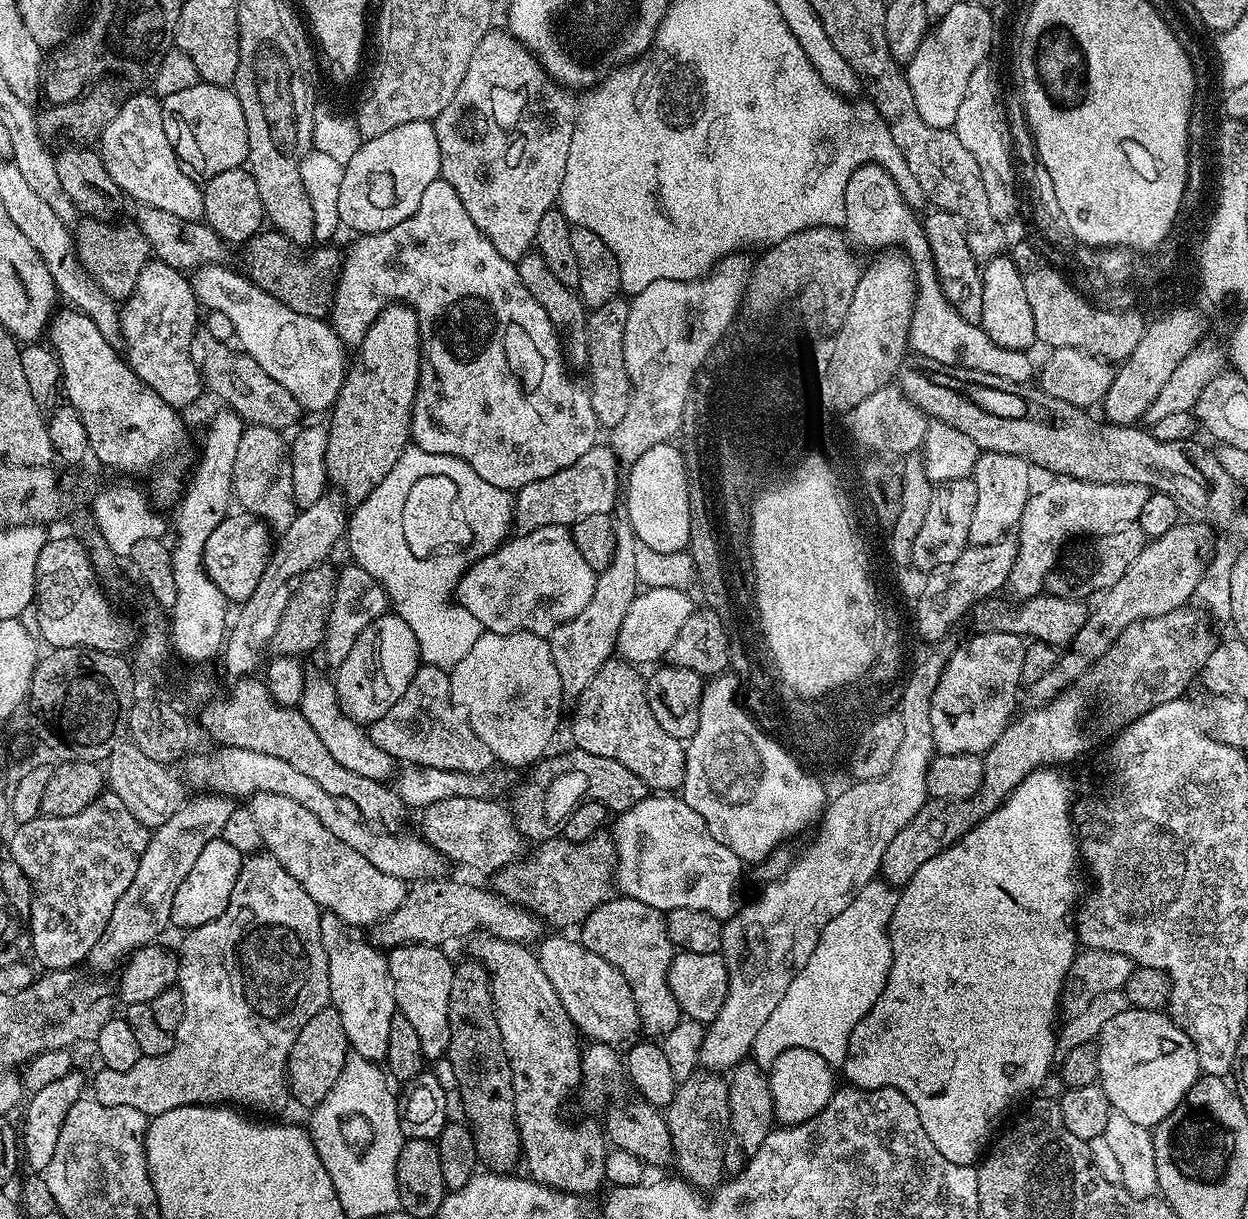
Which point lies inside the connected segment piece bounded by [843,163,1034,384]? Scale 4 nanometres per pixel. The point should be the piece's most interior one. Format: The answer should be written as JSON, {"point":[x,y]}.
{"point":[877,216]}

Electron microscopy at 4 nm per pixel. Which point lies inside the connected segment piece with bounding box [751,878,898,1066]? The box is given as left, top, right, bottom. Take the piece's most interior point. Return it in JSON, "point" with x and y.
{"point":[846,974]}

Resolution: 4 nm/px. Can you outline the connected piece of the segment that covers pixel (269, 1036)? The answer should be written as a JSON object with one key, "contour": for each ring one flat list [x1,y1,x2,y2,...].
{"contour":[[252,854,247,857,238,874,238,882,234,882,234,894,230,894,228,909,214,922,206,922,206,926,198,926,183,933,184,941,180,944,178,959,180,962,180,975,178,987,182,994,182,1002,186,1002,186,1014,182,1014,182,1022,174,1034,172,1049,161,1056,141,1056,130,1070,110,1070,106,1067,99,1069,96,1077,91,1077,90,1092,102,1106,134,1106,134,1110,142,1110,142,1114,149,1118,162,1114,166,1110,174,1110,191,1104,206,1104,209,1106,235,1106,240,1110,252,1112,280,1112,290,1104,290,1093,286,1083,288,1074,288,1055,306,1022,314,1018,323,1008,329,1007,330,978,328,977,328,959,326,950,322,946,322,926,320,917,322,910,294,882,292,875,271,854]]}

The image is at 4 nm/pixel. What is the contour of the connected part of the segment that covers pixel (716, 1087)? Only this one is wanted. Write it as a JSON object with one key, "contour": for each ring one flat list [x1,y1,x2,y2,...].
{"contour":[[697,1074,695,1076,691,1076,689,1080,683,1081,677,1087,676,1093,674,1094,674,1098,672,1099,671,1104,668,1105,666,1109,666,1119,668,1122,668,1130,670,1132,670,1142,672,1143,672,1155,674,1157,674,1168,677,1168,679,1179,687,1180,689,1184,692,1185,693,1188,697,1190,711,1190,717,1185,721,1183,722,1177,725,1175,724,1172,724,1148,720,1145,720,1139,723,1138,724,1132,729,1131,730,1125,728,1123,728,1119,730,1118,730,1106,728,1105,728,1081,725,1079,723,1075,720,1074]]}

